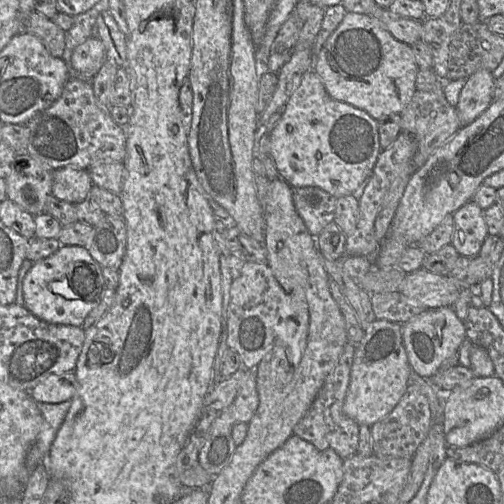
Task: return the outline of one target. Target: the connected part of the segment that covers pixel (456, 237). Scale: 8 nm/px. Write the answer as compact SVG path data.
M469 201L453 214L454 230L451 245L460 256L476 257L489 235L483 217L483 210Z

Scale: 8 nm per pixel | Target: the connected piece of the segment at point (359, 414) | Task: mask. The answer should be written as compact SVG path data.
M375 319L356 346L343 413L359 426L370 427L386 417L410 384L410 366L402 339L402 324Z

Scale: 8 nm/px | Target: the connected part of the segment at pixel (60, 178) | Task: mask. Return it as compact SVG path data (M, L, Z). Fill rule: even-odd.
M62 167L52 171L52 195L60 200L77 204L89 197L92 181L88 170Z

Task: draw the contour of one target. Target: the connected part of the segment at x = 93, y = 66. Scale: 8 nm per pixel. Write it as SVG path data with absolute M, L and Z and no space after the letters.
M89 37L76 46L71 56L71 67L82 80L92 80L100 71L106 58L104 45L99 37Z

